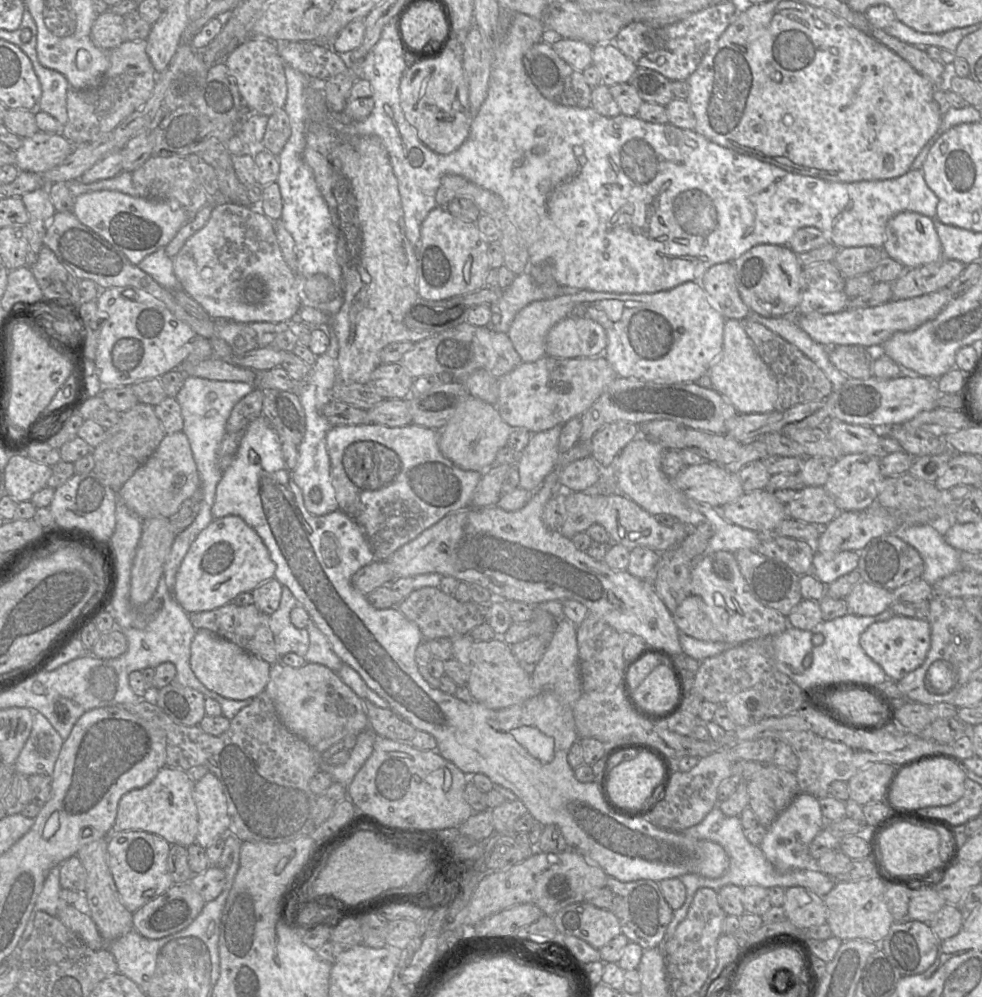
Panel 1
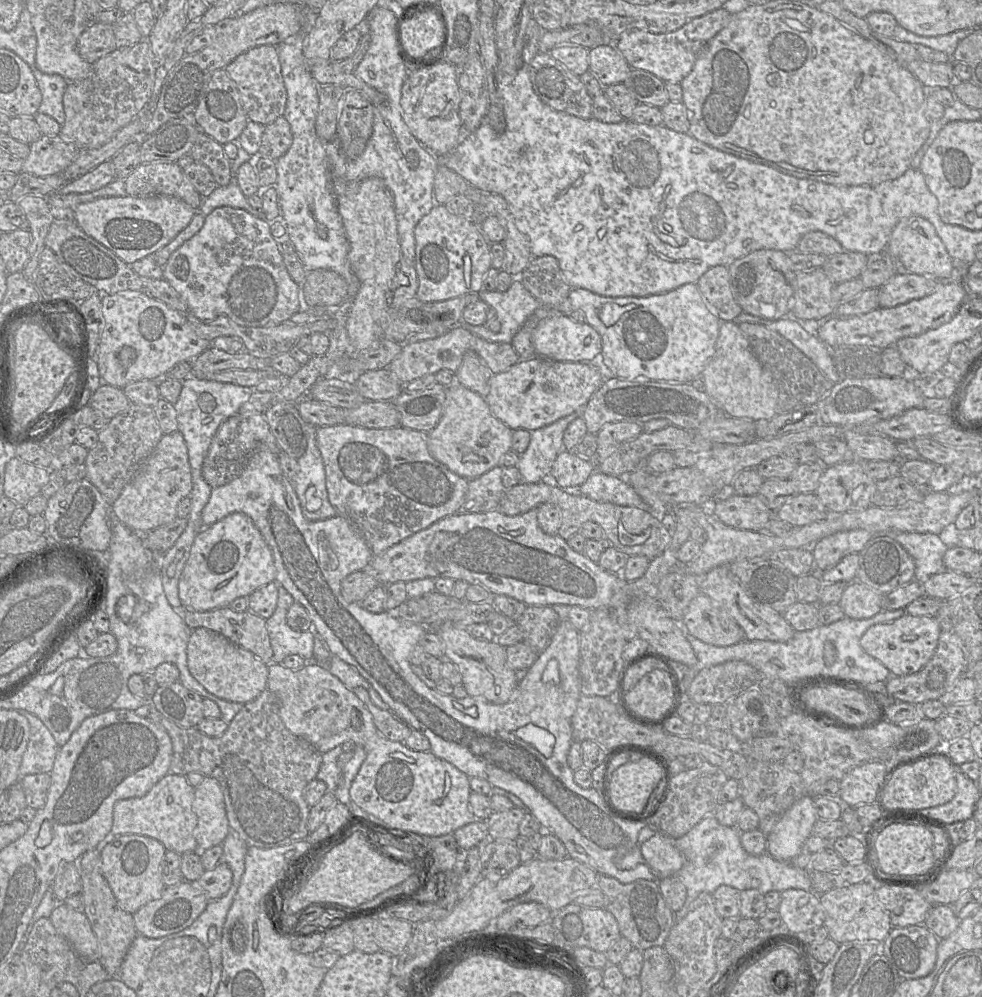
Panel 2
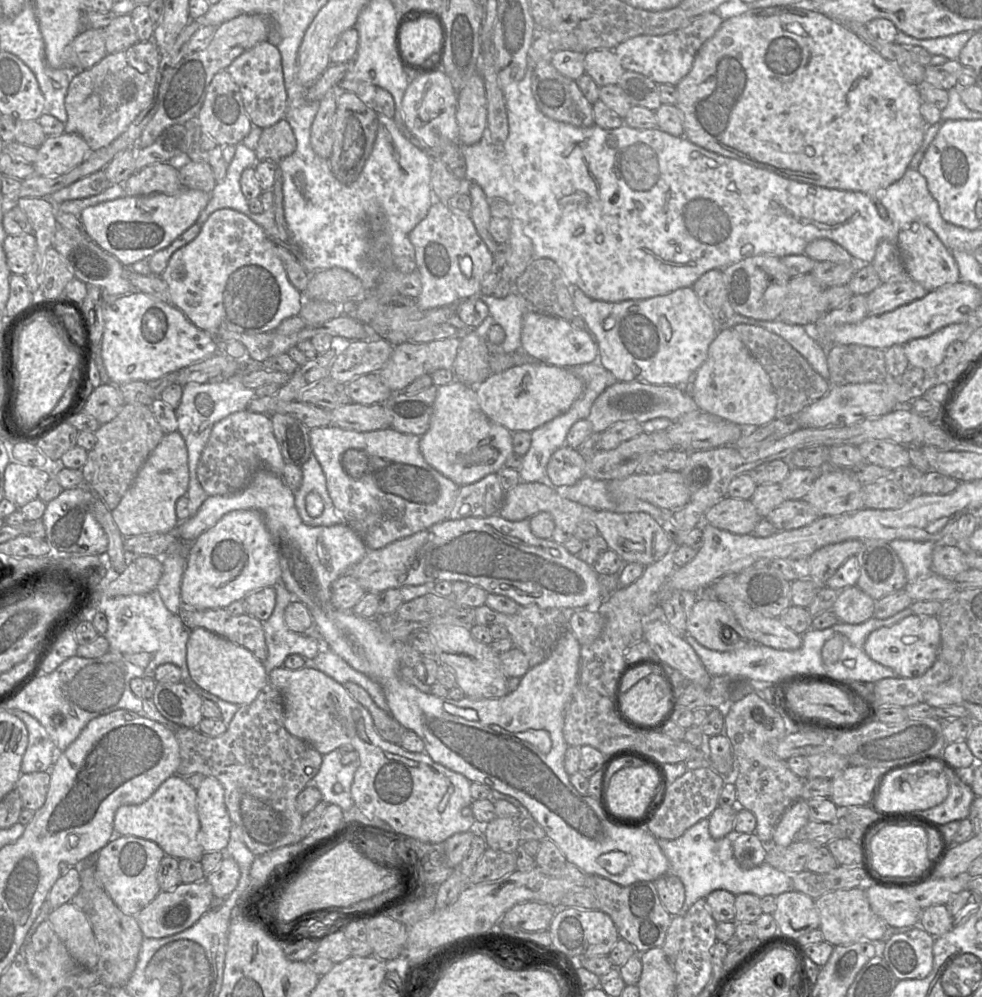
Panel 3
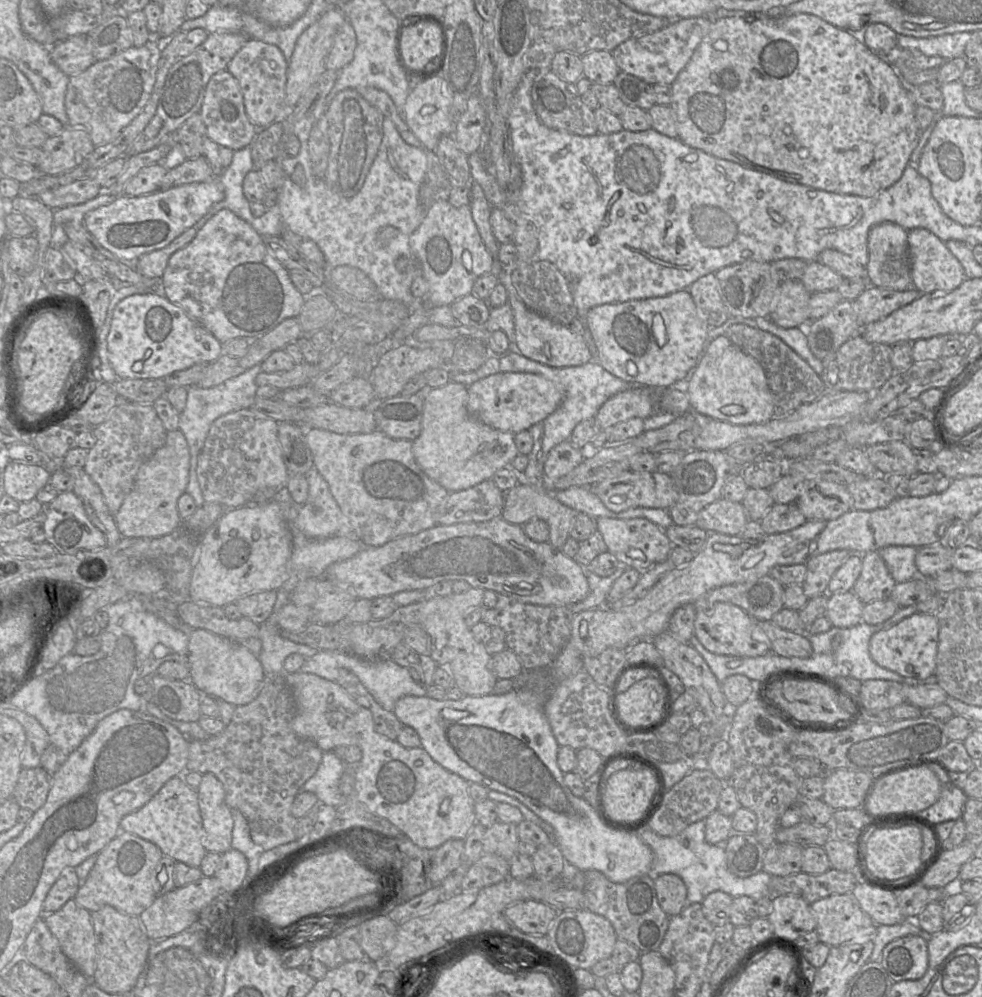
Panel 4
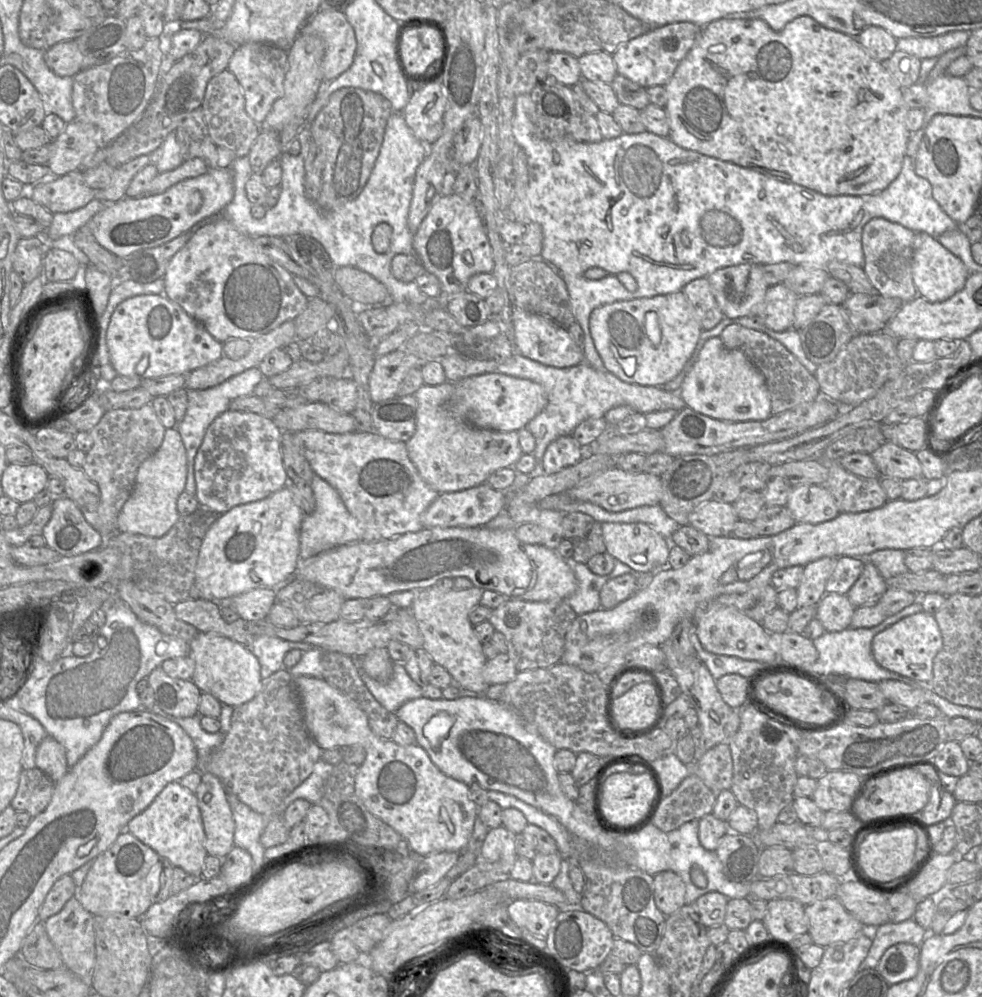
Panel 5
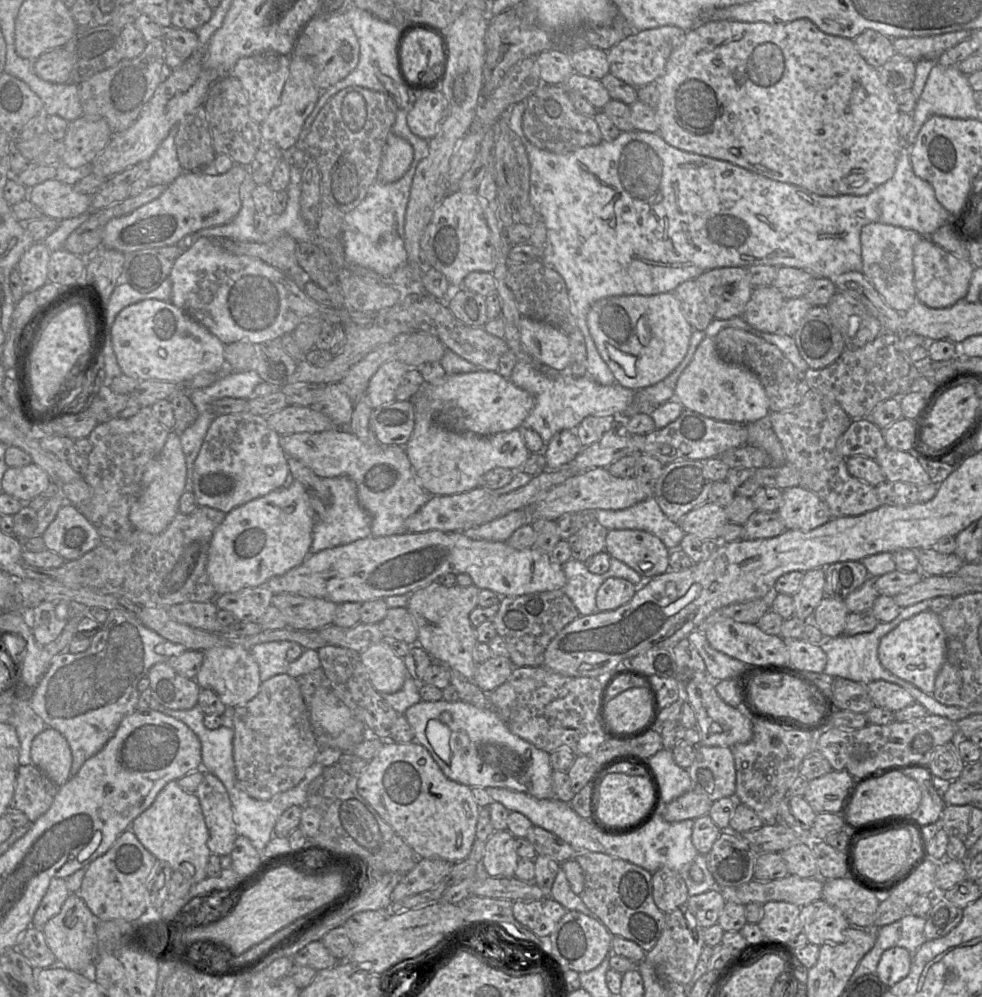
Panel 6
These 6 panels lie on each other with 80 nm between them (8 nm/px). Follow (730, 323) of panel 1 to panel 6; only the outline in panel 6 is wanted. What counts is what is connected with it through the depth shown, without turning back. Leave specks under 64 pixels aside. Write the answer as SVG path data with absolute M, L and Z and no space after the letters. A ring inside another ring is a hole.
M705 338L690 364L678 378L675 399L685 409L705 417L732 423L749 424L767 420L769 401L759 377L748 367L724 360L717 351L715 338Z

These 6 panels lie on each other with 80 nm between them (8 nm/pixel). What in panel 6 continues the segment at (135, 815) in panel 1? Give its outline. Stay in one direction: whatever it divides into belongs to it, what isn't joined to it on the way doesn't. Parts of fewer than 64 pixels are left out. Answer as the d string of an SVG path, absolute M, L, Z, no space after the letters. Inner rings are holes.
M170 781L163 787L151 806L133 820L130 830L158 861L165 861L173 871L180 871L192 885L208 877L209 832L200 802L195 793L184 791L177 781Z

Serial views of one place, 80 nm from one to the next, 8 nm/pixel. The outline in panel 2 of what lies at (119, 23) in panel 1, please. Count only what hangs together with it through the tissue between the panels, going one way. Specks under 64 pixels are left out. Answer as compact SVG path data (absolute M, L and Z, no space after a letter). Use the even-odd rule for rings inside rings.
M92 21L77 42L79 55L90 64L117 49L113 25Z

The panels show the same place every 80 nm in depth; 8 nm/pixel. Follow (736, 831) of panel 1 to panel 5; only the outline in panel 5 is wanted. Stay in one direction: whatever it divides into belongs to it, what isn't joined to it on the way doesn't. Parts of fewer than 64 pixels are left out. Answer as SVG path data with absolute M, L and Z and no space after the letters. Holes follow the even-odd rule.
M699 819L684 823L679 828L664 832L653 823L642 831L621 835L622 843L634 850L632 865L652 876L662 871L673 871L679 875L686 885L686 904L693 904L699 897L709 892L719 892L728 899L750 899L750 883L733 882L726 878L722 864L715 851L706 850L698 838ZM698 866L707 878L705 888L696 887L690 878L690 870Z

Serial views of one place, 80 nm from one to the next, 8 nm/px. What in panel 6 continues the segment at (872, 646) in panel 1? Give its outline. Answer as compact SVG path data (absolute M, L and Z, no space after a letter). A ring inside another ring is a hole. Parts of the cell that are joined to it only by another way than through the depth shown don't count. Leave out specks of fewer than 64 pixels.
M926 610L901 621L883 636L878 646L882 666L895 676L913 684L926 694L933 694L935 679L947 653L947 638L937 613Z

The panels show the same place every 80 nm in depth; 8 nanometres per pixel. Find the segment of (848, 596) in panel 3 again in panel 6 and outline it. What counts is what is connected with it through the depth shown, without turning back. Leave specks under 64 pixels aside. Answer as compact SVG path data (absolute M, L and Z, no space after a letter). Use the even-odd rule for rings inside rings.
M824 596L815 608L811 621L824 638L834 638L843 634L848 614L844 600Z

